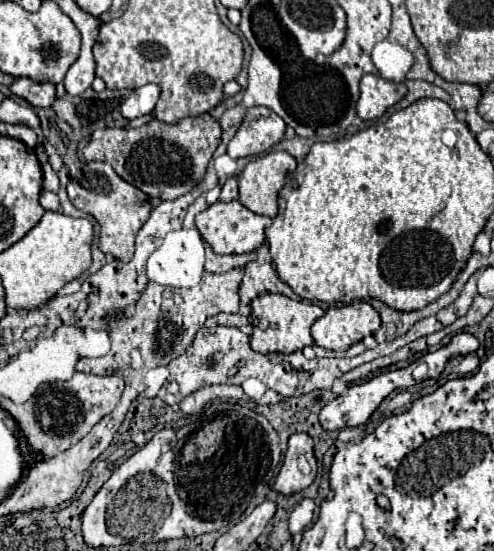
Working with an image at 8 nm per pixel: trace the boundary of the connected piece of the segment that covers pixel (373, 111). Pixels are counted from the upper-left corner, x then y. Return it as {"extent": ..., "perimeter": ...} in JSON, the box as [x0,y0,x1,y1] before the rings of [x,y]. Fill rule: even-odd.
{"extent":[357,74,407,120],"perimeter":[[[365,74],[359,84],[361,96],[357,100],[357,116],[363,120],[379,118],[389,106],[407,94],[405,82],[389,82],[379,74]]]}

